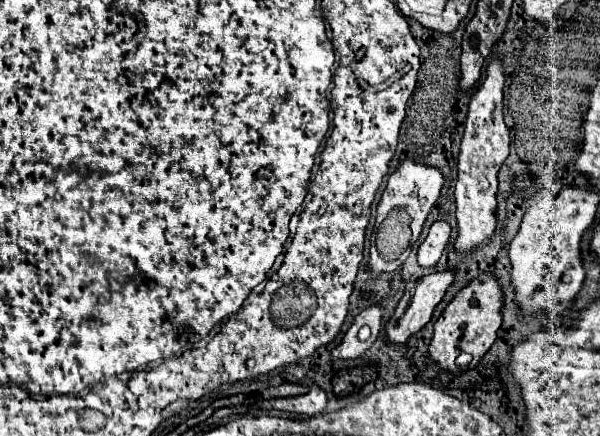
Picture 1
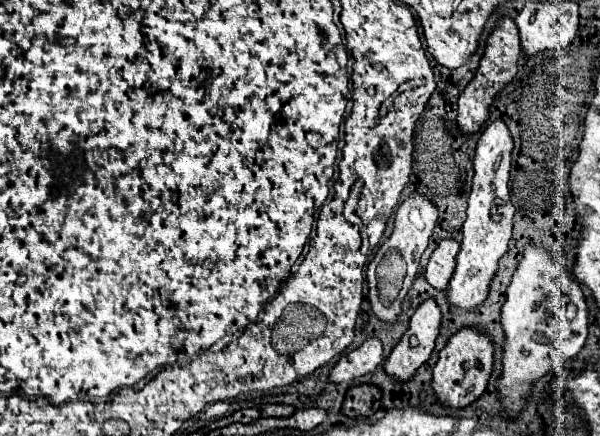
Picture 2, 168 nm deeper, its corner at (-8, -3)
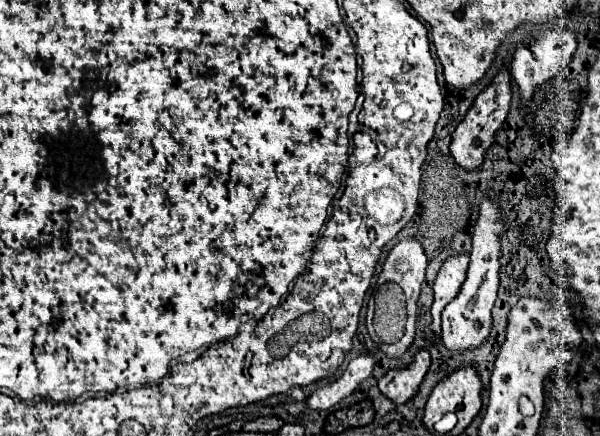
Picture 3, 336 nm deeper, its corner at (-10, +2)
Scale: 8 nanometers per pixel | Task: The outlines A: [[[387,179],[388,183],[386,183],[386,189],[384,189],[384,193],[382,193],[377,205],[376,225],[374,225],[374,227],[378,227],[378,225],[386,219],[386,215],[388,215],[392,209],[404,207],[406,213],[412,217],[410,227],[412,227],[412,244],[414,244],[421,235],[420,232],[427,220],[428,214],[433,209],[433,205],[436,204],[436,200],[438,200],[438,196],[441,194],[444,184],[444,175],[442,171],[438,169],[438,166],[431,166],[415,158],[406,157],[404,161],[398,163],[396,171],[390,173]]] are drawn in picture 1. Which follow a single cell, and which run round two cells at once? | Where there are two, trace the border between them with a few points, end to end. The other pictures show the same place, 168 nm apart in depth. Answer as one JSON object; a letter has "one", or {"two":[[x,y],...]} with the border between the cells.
{"A":"one"}

